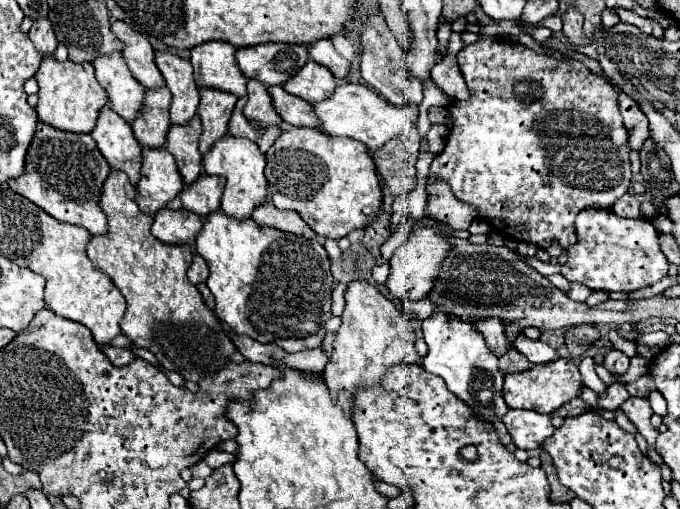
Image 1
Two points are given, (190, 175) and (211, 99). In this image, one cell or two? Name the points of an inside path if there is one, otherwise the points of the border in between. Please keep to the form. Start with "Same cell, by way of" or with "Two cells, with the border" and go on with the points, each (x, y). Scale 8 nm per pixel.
Two cells, with the border (197, 115), (200, 117), (203, 128), (203, 132), (200, 136), (199, 143), (200, 152), (203, 155)

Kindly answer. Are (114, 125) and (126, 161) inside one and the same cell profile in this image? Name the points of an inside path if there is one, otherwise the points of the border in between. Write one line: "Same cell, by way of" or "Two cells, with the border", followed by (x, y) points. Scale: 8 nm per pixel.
Same cell, by way of (121, 158)

